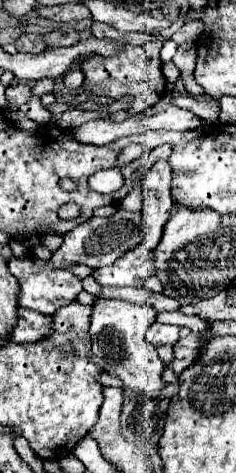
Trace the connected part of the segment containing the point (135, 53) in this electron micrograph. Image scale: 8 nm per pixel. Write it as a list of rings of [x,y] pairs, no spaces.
[[[148,42],[144,46],[124,46],[124,50],[116,58],[104,58],[104,56],[88,56],[82,62],[84,72],[84,86],[88,92],[108,98],[122,98],[132,96],[134,104],[130,108],[132,114],[144,112],[150,106],[154,106],[166,92],[166,78],[162,74],[162,62],[160,62],[160,42]]]

